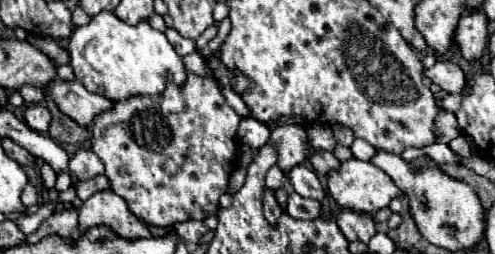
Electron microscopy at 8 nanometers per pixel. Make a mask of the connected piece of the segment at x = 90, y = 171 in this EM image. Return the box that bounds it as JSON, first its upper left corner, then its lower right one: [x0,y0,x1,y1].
[69,150,105,180]

